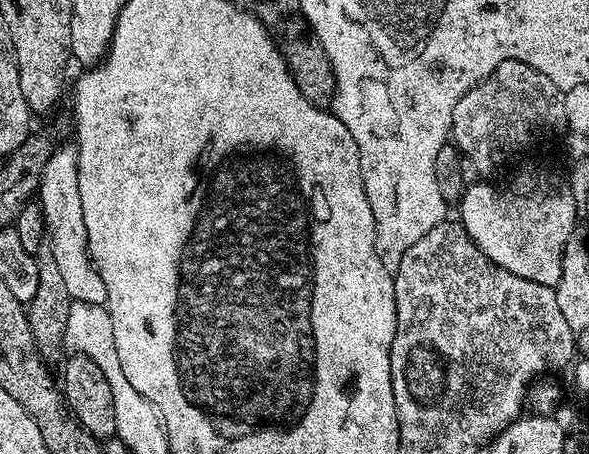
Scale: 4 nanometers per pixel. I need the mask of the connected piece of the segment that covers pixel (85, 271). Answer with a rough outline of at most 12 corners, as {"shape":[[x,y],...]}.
{"shape":[[57,145],[38,191],[72,302],[107,303],[88,251],[78,148]]}

